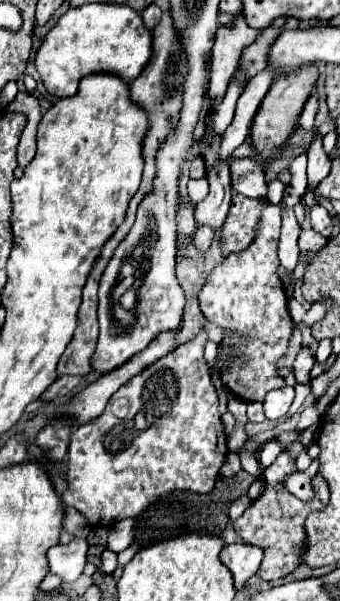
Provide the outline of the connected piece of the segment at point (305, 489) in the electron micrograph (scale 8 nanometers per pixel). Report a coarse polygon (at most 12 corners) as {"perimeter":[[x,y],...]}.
{"perimeter":[[315,458],[305,471],[288,476],[283,485],[303,501],[315,496],[311,479],[319,471]]}

